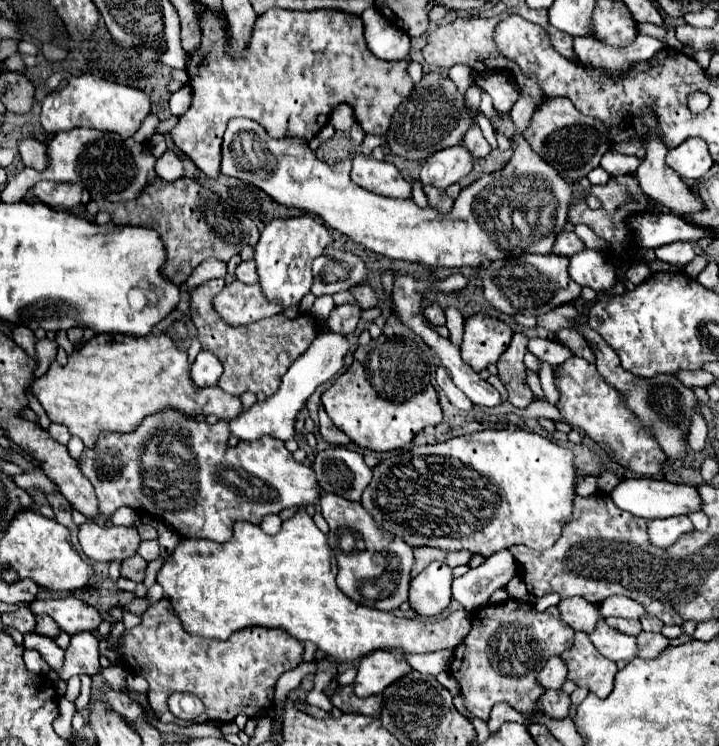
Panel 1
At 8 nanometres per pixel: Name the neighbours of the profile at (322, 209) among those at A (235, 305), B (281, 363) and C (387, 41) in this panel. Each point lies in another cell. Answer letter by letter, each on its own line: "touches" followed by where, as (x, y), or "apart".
A: apart
B: apart
C: apart

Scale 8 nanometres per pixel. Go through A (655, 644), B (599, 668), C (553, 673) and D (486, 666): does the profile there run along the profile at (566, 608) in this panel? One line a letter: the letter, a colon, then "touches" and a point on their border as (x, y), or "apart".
A: apart
B: touches (583, 631)
C: apart
D: touches (565, 620)

